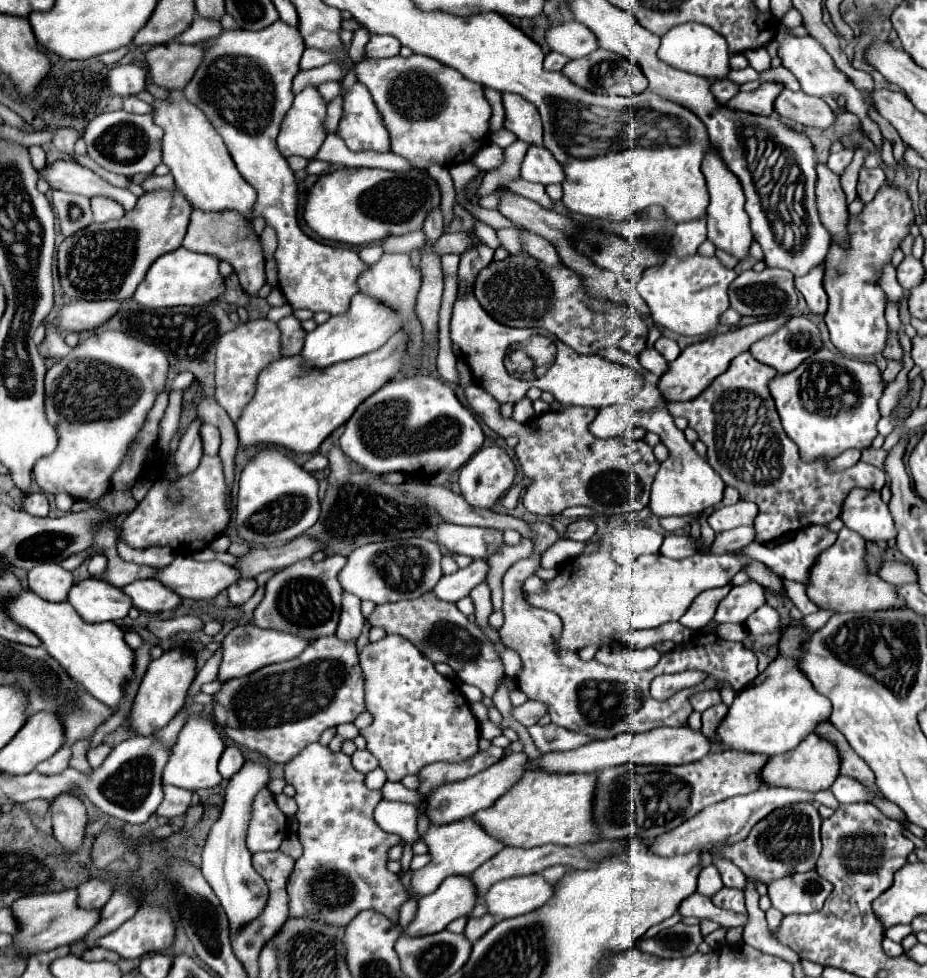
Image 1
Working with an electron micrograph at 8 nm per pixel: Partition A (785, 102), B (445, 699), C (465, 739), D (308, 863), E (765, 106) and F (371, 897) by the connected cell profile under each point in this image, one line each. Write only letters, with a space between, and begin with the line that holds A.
A
B C
D F
E

